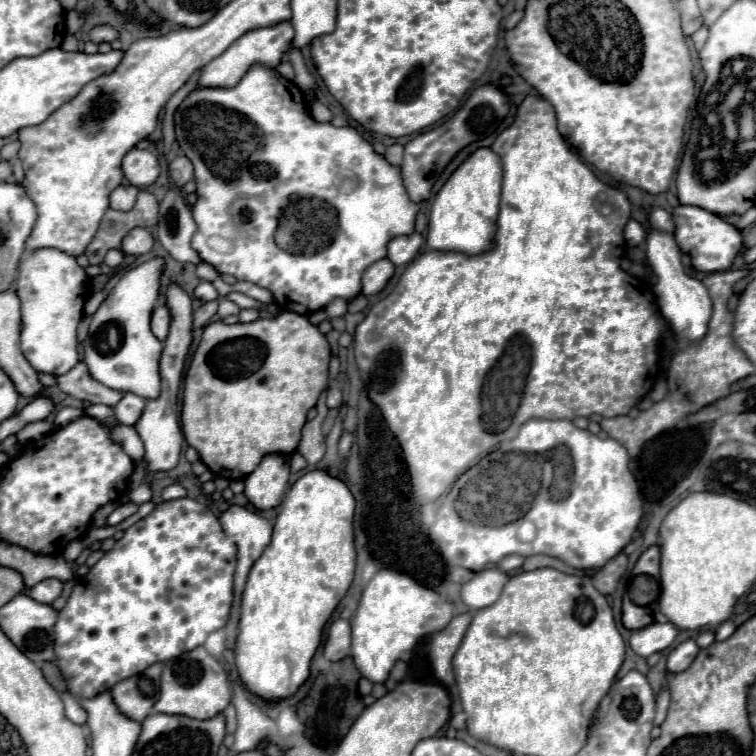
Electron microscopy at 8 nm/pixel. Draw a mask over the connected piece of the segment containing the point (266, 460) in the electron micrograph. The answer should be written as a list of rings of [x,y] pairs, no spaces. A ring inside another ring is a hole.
[[[272,452],[262,458],[258,468],[244,478],[246,498],[258,510],[276,508],[290,484],[292,454]]]

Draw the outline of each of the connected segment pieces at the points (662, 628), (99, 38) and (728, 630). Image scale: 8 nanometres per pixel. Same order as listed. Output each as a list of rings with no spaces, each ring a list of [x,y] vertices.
[[[654,622],[654,624],[646,626],[644,630],[632,632],[628,644],[638,656],[648,658],[656,652],[670,648],[674,644],[676,636],[678,636],[678,628],[672,622],[666,622],[666,624]]]
[[[96,26],[90,32],[90,40],[96,42],[96,44],[100,44],[100,42],[112,42],[116,38],[118,38],[118,32],[114,28],[110,28],[110,26]]]
[[[726,620],[726,622],[722,622],[718,628],[714,628],[714,636],[716,636],[716,640],[726,640],[728,636],[732,636],[734,630],[736,630],[734,622],[732,622],[732,620]]]

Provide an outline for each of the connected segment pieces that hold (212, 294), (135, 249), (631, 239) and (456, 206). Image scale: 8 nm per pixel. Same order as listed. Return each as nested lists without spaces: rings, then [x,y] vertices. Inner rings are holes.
[[[200,282],[194,290],[194,296],[202,302],[212,302],[212,300],[218,300],[220,294],[216,292],[216,288],[210,284],[210,282]]]
[[[134,228],[132,232],[128,232],[122,240],[122,252],[124,254],[134,254],[134,256],[140,256],[140,254],[146,254],[150,248],[152,248],[152,234],[144,228]]]
[[[630,220],[624,228],[624,238],[626,238],[626,244],[628,246],[640,246],[644,242],[644,228],[636,222],[636,220]]]
[[[492,148],[474,150],[444,182],[440,192],[434,196],[426,244],[430,250],[454,250],[464,254],[478,254],[492,246],[496,230],[496,216],[500,204],[502,186],[502,162]]]

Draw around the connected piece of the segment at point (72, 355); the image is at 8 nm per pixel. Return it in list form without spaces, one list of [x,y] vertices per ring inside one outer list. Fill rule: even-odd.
[[[38,248],[28,252],[20,262],[14,290],[22,302],[22,354],[38,372],[54,376],[66,374],[78,362],[76,328],[84,316],[84,304],[92,294],[86,270],[66,252],[58,252],[56,248]]]

